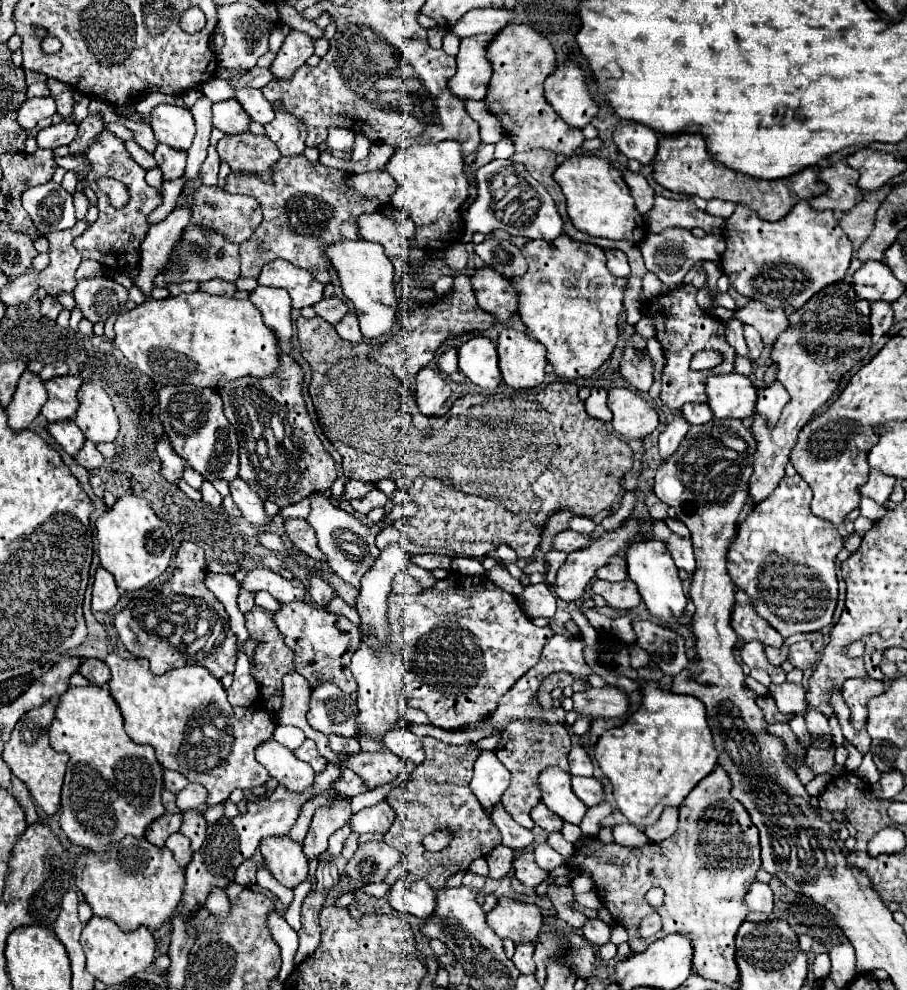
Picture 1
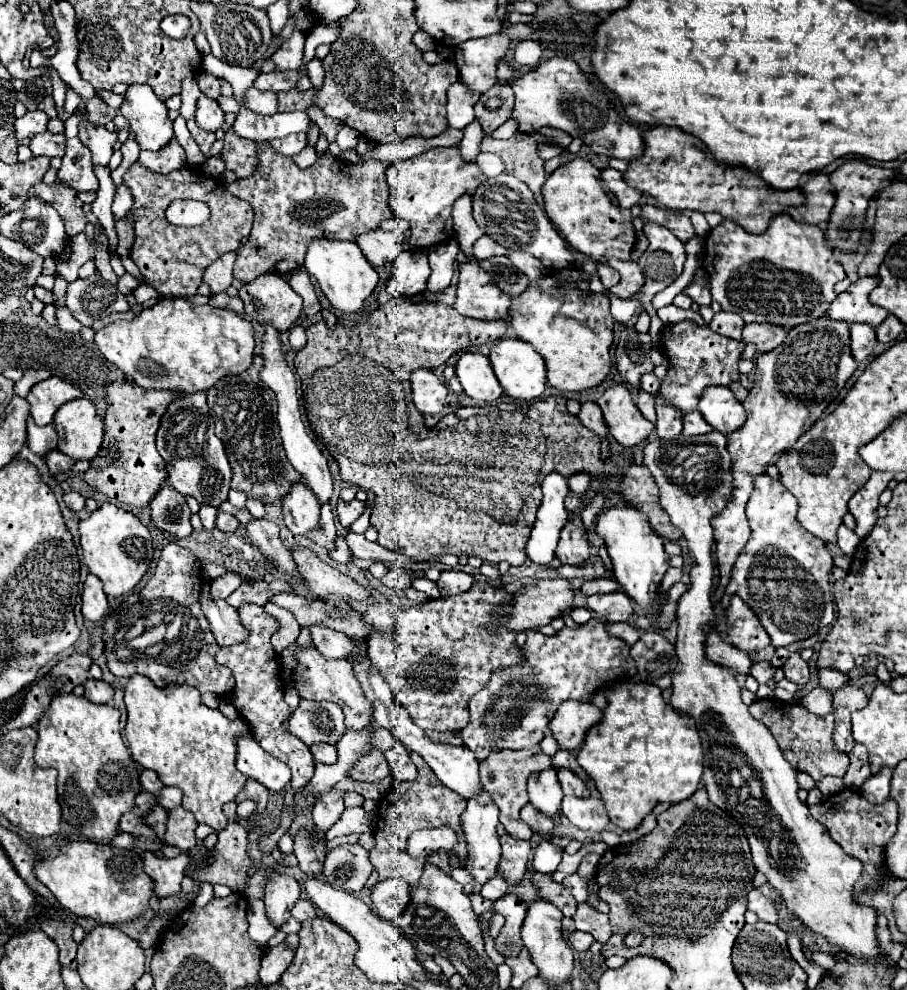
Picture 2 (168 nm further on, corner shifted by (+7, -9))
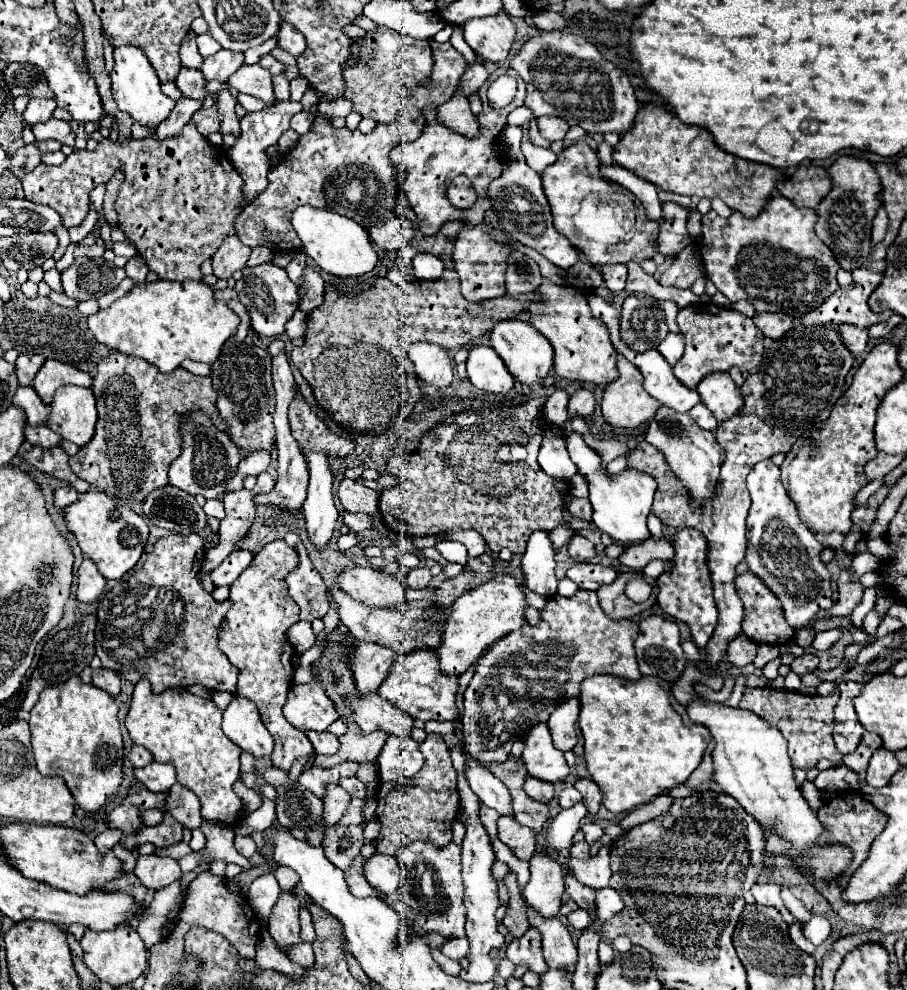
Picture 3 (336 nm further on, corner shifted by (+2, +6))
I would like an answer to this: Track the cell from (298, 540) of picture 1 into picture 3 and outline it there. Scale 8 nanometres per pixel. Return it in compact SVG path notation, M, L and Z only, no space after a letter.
M351 566L337 574L337 584L355 600L361 600L369 606L395 608L405 604L403 586L397 586L397 580L381 570Z

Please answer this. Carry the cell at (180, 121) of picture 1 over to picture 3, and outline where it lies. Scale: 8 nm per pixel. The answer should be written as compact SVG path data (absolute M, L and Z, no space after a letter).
M121 46L121 48L115 48L113 58L115 58L115 66L111 72L111 84L113 84L113 96L117 102L117 108L131 114L131 118L141 126L157 128L169 116L175 102L161 92L161 82L157 78L157 72L151 68L147 56L143 54L141 48Z

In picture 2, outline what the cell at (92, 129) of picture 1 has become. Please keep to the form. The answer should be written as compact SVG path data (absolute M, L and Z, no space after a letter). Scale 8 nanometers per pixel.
M94 95L94 97L86 103L86 111L88 111L90 121L92 121L94 125L106 125L106 123L110 123L110 121L116 117L116 113L118 113L116 109L108 107L108 105L102 101L100 95Z

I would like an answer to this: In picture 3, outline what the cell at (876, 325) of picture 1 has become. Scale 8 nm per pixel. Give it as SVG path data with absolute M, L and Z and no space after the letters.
M841 324L839 332L843 336L845 346L853 352L853 356L861 356L869 344L867 328L855 328L853 324Z

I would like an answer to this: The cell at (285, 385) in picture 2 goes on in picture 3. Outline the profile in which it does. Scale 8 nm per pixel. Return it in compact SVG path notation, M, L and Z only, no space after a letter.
M305 448L303 452L311 476L303 516L309 538L317 548L323 548L329 542L337 522L337 508L333 504L333 472L329 468L329 454L317 454L319 450L311 448Z

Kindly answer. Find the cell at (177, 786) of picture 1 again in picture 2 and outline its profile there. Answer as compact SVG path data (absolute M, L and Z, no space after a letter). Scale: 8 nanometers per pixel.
M144 769L144 771L140 773L140 785L142 785L144 791L148 791L148 793L152 793L152 795L156 795L158 789L164 787L164 785L160 783L158 775L156 775L154 771L150 771L150 769Z

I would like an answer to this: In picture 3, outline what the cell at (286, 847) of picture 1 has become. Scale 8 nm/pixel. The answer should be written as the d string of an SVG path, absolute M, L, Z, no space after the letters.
M283 890L269 916L269 932L275 938L277 948L301 942L299 938L299 906L301 900L291 892Z

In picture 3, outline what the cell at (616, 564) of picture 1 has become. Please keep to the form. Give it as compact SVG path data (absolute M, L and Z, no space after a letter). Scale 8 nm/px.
M575 564L567 570L567 576L581 588L581 590L597 590L601 584L611 584L617 578L617 572L609 566L601 564Z

